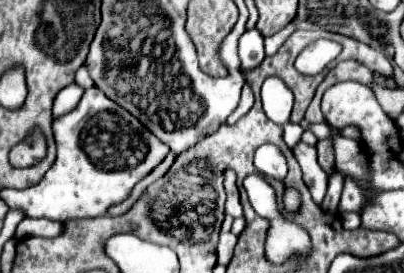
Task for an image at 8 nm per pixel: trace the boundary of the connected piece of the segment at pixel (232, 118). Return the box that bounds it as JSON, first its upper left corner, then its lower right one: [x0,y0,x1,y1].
[227,83,253,125]

